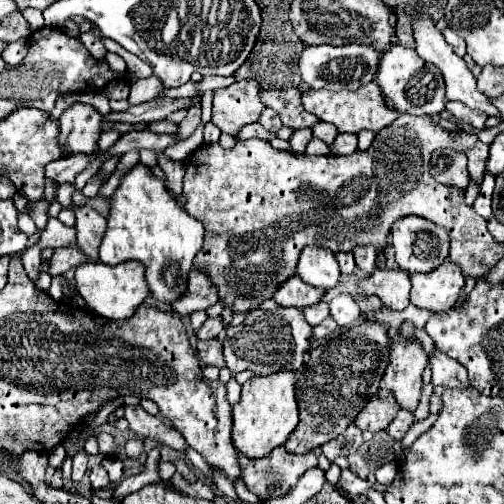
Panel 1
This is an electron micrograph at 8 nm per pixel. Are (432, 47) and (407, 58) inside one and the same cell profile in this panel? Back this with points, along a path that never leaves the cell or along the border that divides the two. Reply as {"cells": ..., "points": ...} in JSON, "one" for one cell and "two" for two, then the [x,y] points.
{"cells":"two","points":[[415,48],[416,53],[424,61],[433,63],[442,73],[447,101]]}

